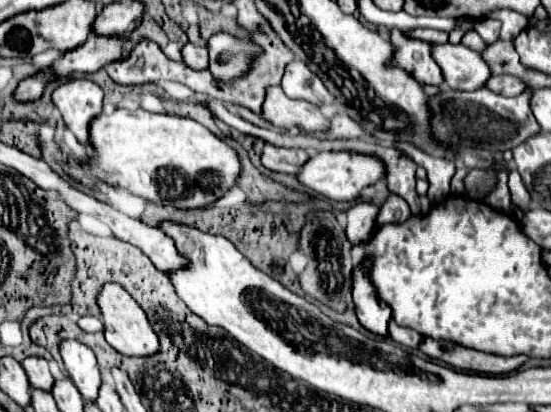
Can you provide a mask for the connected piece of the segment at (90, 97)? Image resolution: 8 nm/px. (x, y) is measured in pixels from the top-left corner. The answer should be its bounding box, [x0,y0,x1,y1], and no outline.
[52,78,102,148]

